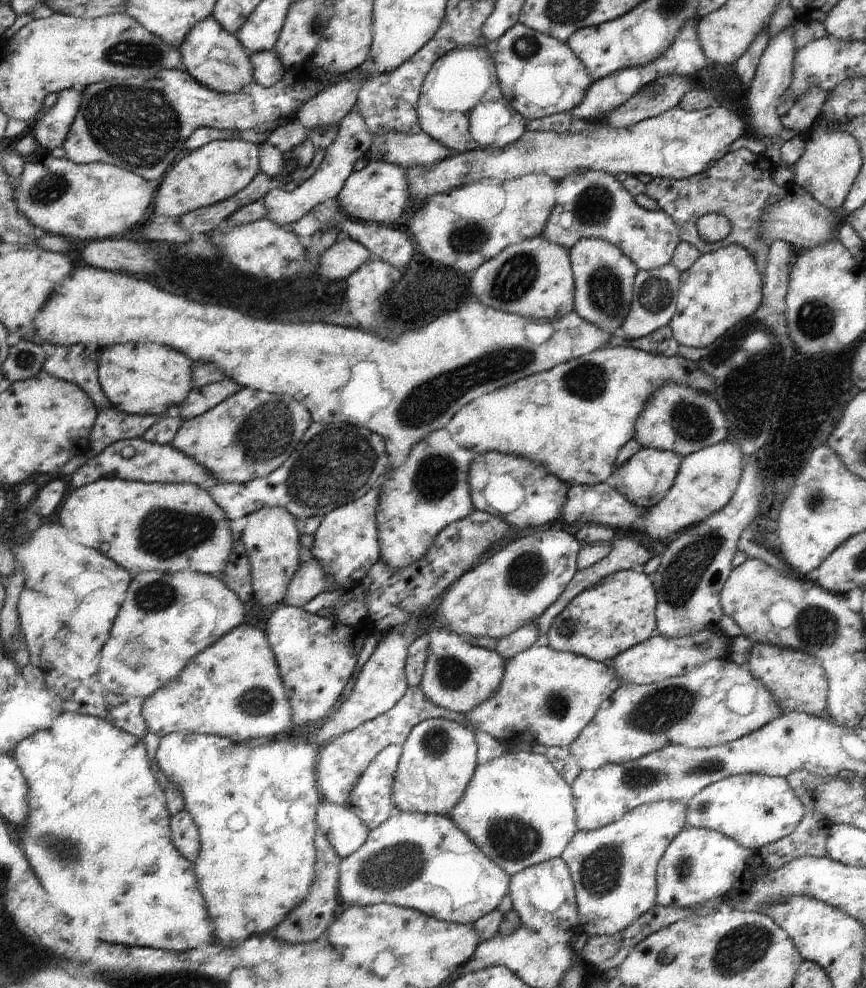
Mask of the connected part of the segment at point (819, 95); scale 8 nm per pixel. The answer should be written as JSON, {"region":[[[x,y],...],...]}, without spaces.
{"region":[[[810,88],[800,98],[796,98],[790,110],[780,117],[782,126],[796,132],[799,136],[806,135],[820,114],[820,108],[825,100],[828,100],[825,91],[820,88]]]}

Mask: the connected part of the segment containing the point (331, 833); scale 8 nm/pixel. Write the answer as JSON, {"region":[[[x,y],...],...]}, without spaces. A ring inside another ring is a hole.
{"region":[[[320,800],[316,824],[341,859],[354,854],[368,838],[369,828],[347,806]]]}

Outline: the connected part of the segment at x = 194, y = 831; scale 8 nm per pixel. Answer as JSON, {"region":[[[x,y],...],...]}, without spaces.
{"region":[[[186,809],[178,812],[178,814],[171,815],[170,830],[172,844],[174,844],[176,850],[179,850],[184,858],[193,863],[200,854],[201,842],[198,826]]]}

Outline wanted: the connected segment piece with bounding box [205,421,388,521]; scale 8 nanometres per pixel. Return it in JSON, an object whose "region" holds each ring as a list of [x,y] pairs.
{"region":[[[343,421],[327,425],[313,422],[296,445],[294,452],[288,456],[288,460],[272,474],[242,484],[213,482],[205,485],[205,488],[214,498],[214,502],[224,510],[229,521],[254,514],[262,508],[282,508],[294,518],[304,521],[312,516],[324,516],[335,508],[362,498],[376,486],[380,475],[386,472],[386,469],[388,469],[388,452],[386,442],[379,434]]]}

